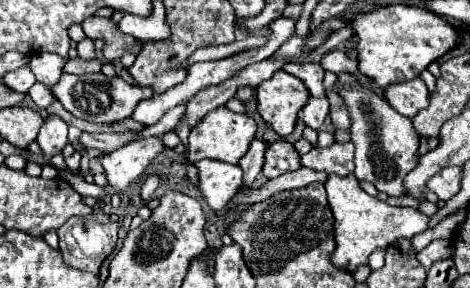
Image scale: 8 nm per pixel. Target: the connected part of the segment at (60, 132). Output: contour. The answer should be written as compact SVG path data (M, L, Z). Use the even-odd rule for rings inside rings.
M47 117L45 125L41 127L41 131L37 135L37 143L43 151L43 161L45 161L41 175L47 177L47 179L57 177L59 173L51 165L51 157L61 155L63 147L67 145L67 125L65 125L65 121L59 119L59 117Z

